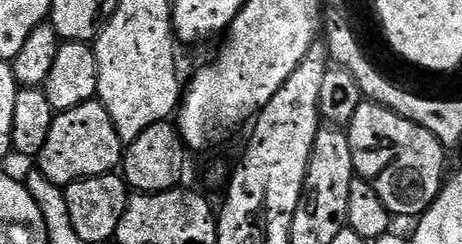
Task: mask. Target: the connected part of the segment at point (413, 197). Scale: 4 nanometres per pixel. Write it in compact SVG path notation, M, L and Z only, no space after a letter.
M364 100L357 108L350 126L346 127L345 133L349 140L349 148L353 152L356 175L362 181L371 183L377 196L381 196L381 204L385 204L385 208L392 216L399 217L400 214L403 218L415 220L435 203L445 181L443 174L445 147L433 136L433 132L397 116L389 108Z

